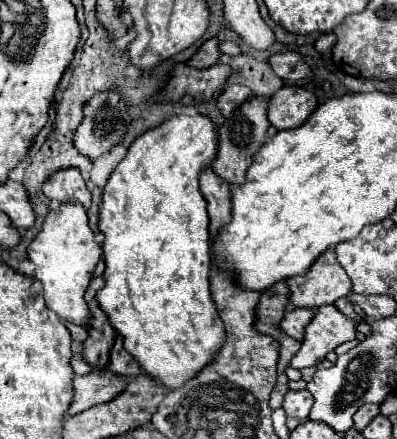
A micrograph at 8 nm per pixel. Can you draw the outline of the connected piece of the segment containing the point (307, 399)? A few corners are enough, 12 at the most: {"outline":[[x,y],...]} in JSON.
{"outline":[[289,390],[283,410],[287,418],[309,418],[313,396],[307,390]]}

